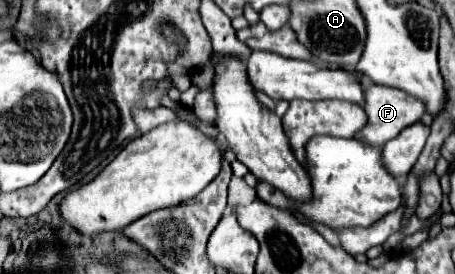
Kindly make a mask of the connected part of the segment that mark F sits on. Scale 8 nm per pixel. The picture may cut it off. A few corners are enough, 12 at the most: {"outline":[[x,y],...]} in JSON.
{"outline":[[367,86],[367,126],[355,138],[383,146],[425,106],[389,86]]}

